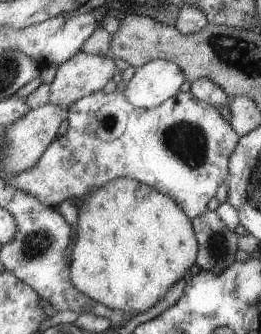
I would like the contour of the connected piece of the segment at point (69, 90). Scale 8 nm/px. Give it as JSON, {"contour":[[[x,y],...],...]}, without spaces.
{"contour":[[[78,52],[58,66],[55,79],[49,84],[51,91],[49,103],[57,104],[58,107],[68,110],[71,105],[74,105],[84,96],[104,89],[106,83],[114,77],[116,70],[116,62],[110,56]]]}

